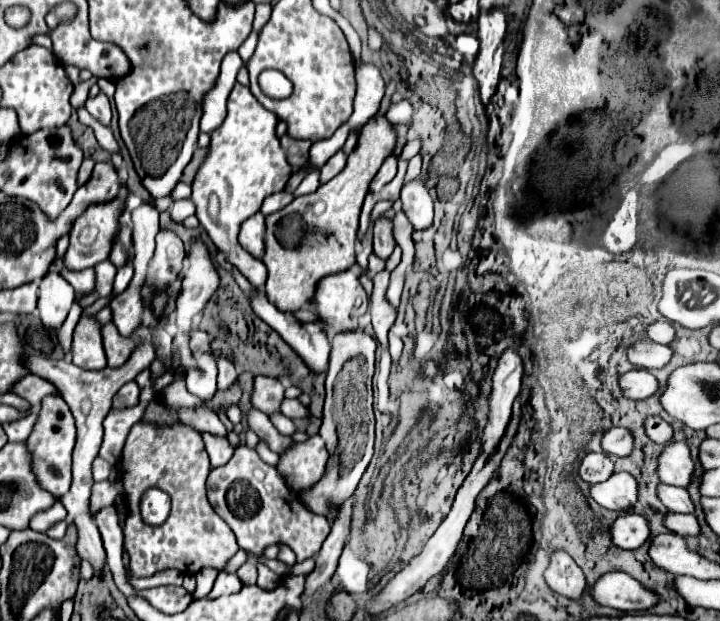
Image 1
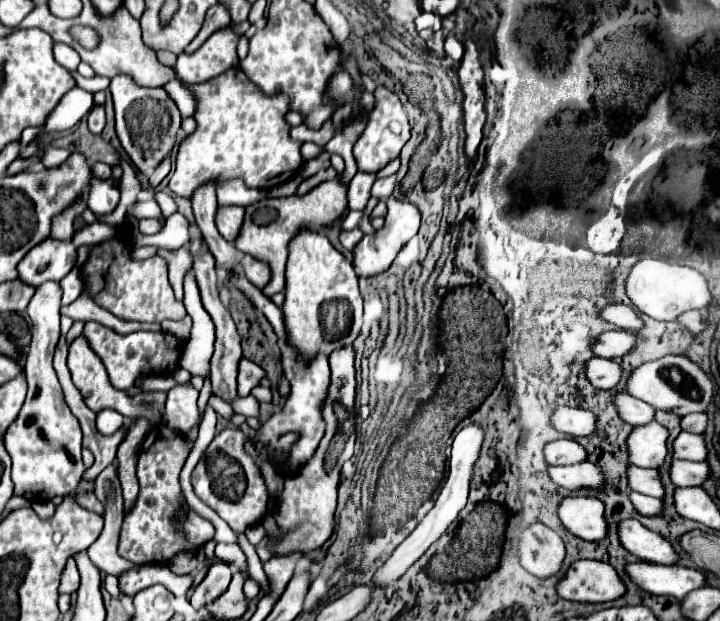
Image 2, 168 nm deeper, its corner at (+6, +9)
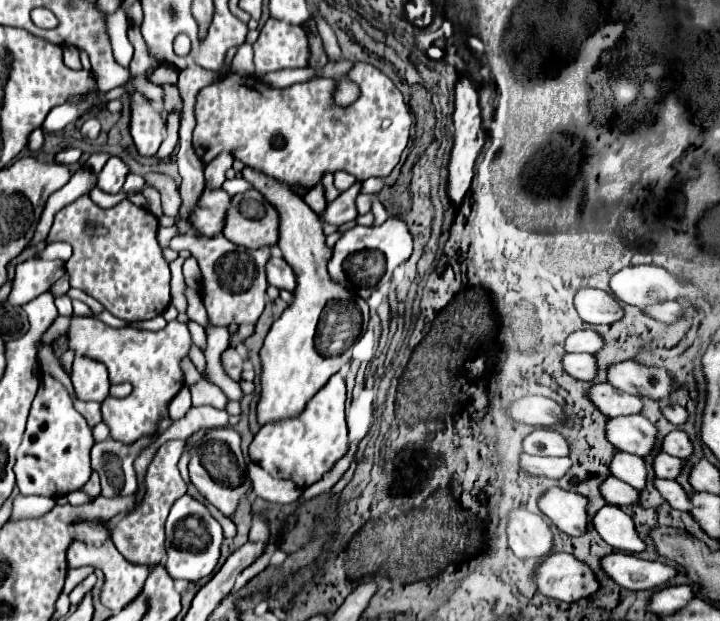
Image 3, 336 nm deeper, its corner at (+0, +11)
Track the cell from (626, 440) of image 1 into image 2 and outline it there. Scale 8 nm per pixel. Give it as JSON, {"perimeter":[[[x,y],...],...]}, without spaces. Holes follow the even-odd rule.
{"perimeter":[[[557,408],[553,418],[553,426],[559,432],[573,434],[575,436],[591,436],[597,430],[597,416],[589,410],[579,410],[579,408]]]}

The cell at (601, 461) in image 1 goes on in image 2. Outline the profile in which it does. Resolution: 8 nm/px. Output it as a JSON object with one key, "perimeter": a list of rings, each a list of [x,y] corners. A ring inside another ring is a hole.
{"perimeter":[[[563,438],[547,444],[545,458],[553,466],[567,466],[567,464],[581,464],[587,460],[587,450],[573,438]]]}

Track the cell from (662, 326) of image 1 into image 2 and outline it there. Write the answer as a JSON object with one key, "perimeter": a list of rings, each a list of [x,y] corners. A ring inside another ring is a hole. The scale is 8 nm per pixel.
{"perimeter":[[[609,304],[607,308],[601,310],[601,316],[603,320],[615,324],[621,330],[641,330],[645,326],[643,314],[623,304]]]}

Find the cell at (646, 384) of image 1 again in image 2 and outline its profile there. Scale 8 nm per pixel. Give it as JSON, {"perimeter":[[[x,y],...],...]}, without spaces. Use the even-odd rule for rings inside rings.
{"perimeter":[[[591,358],[587,364],[587,378],[593,386],[601,390],[613,390],[621,380],[623,368],[607,358]]]}

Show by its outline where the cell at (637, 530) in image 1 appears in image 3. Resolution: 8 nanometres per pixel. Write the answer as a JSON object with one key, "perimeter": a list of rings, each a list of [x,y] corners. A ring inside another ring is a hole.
{"perimeter":[[[557,486],[545,490],[539,496],[539,510],[547,516],[561,532],[569,536],[585,534],[587,526],[587,500],[585,496],[577,496],[577,492],[567,492]]]}

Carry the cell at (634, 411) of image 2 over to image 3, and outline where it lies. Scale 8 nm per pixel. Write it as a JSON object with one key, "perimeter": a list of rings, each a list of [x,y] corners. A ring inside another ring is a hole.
{"perimeter":[[[607,382],[593,384],[589,388],[589,400],[605,416],[627,416],[641,412],[641,400],[637,396],[621,392]]]}

